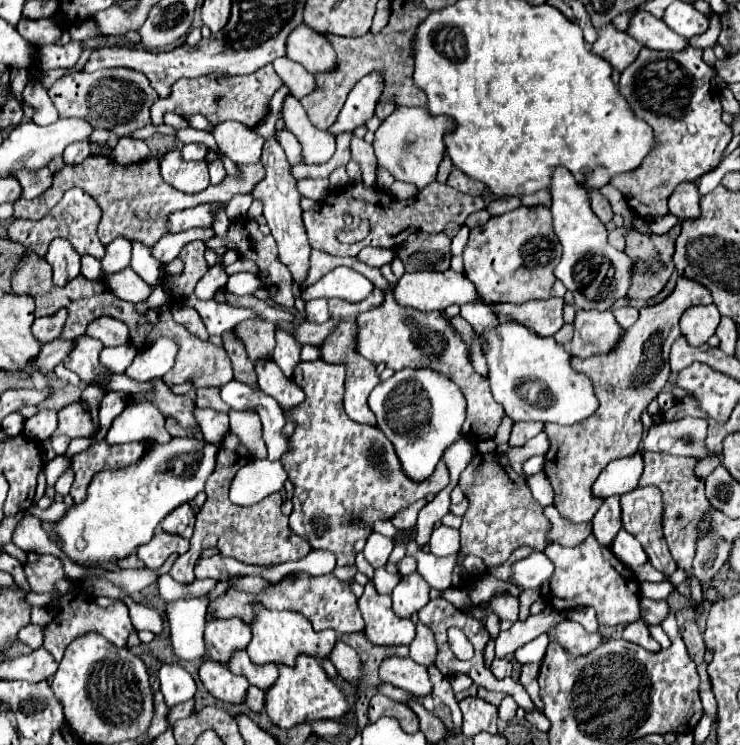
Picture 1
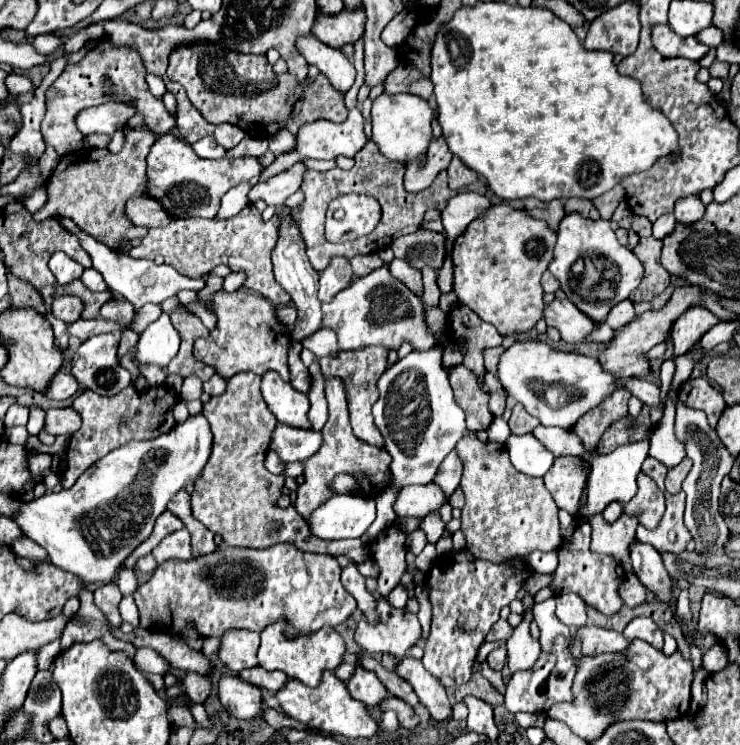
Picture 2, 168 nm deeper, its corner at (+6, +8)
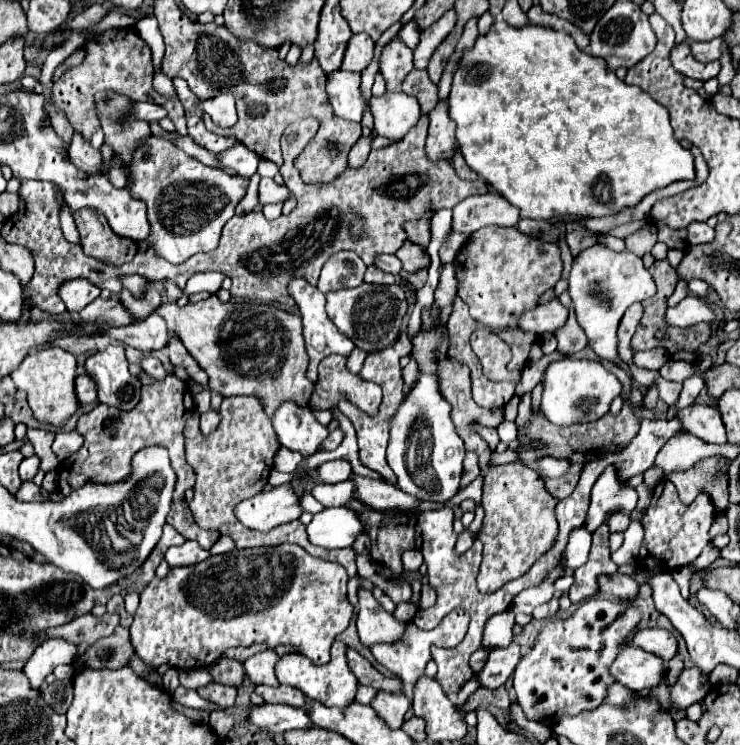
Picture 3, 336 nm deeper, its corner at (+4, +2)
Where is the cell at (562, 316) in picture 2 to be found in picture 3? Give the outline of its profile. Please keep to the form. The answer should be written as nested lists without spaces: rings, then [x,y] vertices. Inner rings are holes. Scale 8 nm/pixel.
[[[552,298],[546,304],[538,304],[534,310],[528,310],[518,318],[518,326],[522,330],[530,330],[536,334],[544,332],[556,332],[568,318],[568,310],[558,302],[558,298]]]

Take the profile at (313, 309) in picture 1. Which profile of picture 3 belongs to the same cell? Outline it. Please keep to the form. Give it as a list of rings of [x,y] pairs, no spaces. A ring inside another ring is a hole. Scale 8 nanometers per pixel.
[[[336,252],[330,256],[330,260],[324,264],[318,290],[320,292],[332,292],[340,288],[356,288],[362,284],[366,272],[366,264],[358,254],[354,252]]]

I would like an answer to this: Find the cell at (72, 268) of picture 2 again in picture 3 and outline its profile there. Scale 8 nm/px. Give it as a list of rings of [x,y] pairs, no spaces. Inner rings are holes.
[[[84,278],[78,280],[68,280],[60,286],[60,298],[64,300],[68,312],[76,314],[78,310],[82,310],[84,306],[88,306],[92,300],[96,300],[100,296],[100,288],[86,282]]]

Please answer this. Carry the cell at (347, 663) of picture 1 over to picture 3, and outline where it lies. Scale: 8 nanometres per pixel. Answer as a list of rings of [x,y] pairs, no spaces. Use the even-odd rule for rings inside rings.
[[[378,692],[378,696],[370,704],[378,716],[390,726],[400,728],[404,722],[404,714],[410,708],[410,700],[404,694],[390,694],[390,692]]]

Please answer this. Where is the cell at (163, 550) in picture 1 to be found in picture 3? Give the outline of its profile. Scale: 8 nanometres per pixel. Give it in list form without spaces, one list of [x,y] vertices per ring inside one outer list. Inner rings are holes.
[[[184,542],[182,546],[174,546],[166,552],[166,562],[174,568],[174,566],[192,566],[198,564],[202,560],[206,560],[210,556],[208,550],[200,548],[198,542]]]

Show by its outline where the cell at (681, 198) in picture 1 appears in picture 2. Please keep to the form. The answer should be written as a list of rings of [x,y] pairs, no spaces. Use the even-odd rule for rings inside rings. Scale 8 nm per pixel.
[[[684,196],[684,200],[676,200],[674,216],[676,216],[676,222],[694,224],[704,216],[704,204],[698,196]]]

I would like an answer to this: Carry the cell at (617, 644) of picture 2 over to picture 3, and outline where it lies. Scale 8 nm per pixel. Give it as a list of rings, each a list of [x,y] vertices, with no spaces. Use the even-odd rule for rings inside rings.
[[[624,646],[610,666],[610,672],[626,688],[634,692],[644,692],[652,690],[664,680],[668,672],[668,662],[650,652],[644,652],[642,648]]]

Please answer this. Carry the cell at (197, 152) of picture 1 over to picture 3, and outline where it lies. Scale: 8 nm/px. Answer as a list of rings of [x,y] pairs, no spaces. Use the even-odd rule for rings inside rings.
[[[232,146],[220,154],[216,154],[216,158],[220,160],[220,164],[224,164],[226,168],[236,170],[242,176],[254,176],[256,168],[258,168],[258,154],[246,150],[246,146]]]

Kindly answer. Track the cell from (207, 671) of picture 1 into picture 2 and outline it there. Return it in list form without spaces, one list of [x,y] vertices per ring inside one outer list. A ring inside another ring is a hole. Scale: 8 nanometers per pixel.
[[[222,676],[218,682],[218,698],[234,718],[262,716],[260,688],[244,682],[238,676]]]

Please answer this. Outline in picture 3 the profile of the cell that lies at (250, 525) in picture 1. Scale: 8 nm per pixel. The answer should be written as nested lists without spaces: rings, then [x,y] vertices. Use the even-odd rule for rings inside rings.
[[[230,396],[222,400],[220,406],[220,424],[218,428],[204,436],[200,432],[200,416],[192,414],[186,422],[186,458],[188,464],[196,472],[196,484],[194,484],[194,498],[190,502],[190,510],[194,514],[194,520],[204,530],[218,530],[220,534],[230,536],[236,542],[236,548],[256,548],[256,546],[278,546],[278,544],[298,544],[308,554],[314,554],[318,558],[338,562],[346,568],[350,576],[356,576],[356,552],[352,548],[342,550],[326,550],[310,544],[306,538],[306,526],[302,522],[290,522],[284,526],[278,526],[270,532],[256,532],[238,522],[234,516],[234,506],[250,496],[256,496],[262,492],[262,488],[268,484],[268,474],[272,470],[272,460],[276,450],[280,448],[278,436],[274,434],[274,426],[270,418],[266,416],[262,404],[254,396]]]

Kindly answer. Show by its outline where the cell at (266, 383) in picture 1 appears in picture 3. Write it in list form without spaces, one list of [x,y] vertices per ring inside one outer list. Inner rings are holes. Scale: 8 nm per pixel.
[[[284,402],[274,418],[272,418],[274,430],[278,434],[278,440],[284,448],[300,452],[304,458],[316,454],[322,450],[322,442],[330,434],[326,426],[322,426],[312,410],[300,408],[294,402]]]

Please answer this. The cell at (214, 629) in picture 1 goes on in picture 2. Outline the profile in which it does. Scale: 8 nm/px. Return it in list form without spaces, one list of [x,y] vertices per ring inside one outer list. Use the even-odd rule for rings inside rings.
[[[248,630],[224,632],[224,636],[220,636],[218,658],[232,672],[252,668],[252,666],[258,664],[256,662],[258,644],[260,644],[260,634],[258,632],[248,632]]]

